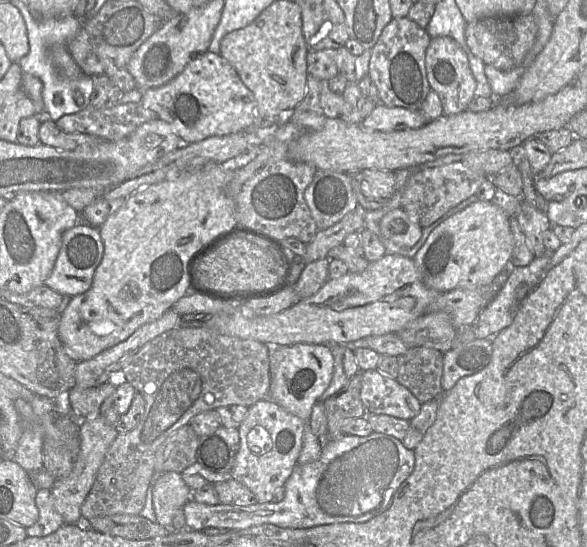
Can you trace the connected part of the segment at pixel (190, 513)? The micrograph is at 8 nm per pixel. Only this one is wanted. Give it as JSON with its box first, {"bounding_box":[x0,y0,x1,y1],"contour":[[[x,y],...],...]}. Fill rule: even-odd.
{"bounding_box":[182,432,414,531],"contour":[[[372,432],[367,436],[341,435],[326,440],[320,457],[307,464],[296,464],[284,484],[284,498],[278,503],[258,503],[249,506],[235,506],[218,503],[207,505],[189,500],[182,508],[185,529],[202,531],[205,528],[242,530],[262,524],[273,524],[281,528],[306,529],[335,523],[363,523],[382,514],[392,498],[414,470],[414,450],[407,449],[402,440],[383,433]]]}

